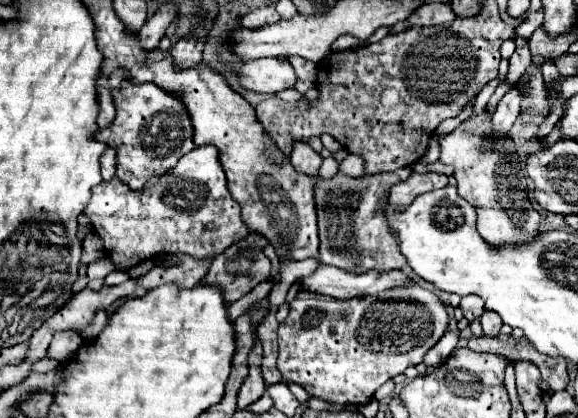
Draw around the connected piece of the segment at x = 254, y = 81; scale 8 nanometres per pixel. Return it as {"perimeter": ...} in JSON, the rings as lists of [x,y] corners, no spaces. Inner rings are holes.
{"perimeter":[[[259,58],[249,60],[237,72],[241,84],[247,90],[275,94],[287,88],[293,88],[297,82],[297,74],[289,62],[289,58]]]}

